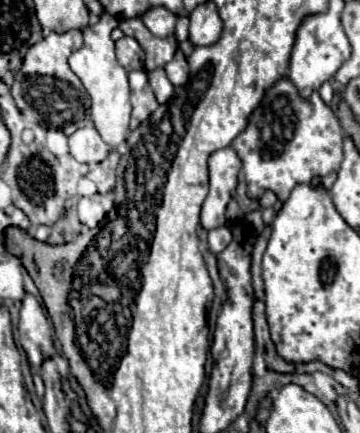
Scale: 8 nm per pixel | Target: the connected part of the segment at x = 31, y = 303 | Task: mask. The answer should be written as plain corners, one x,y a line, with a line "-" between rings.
25,295
19,319
19,341
27,353
29,365
39,369
45,359
55,359
59,351
53,343
53,325
43,315
39,301
33,295

